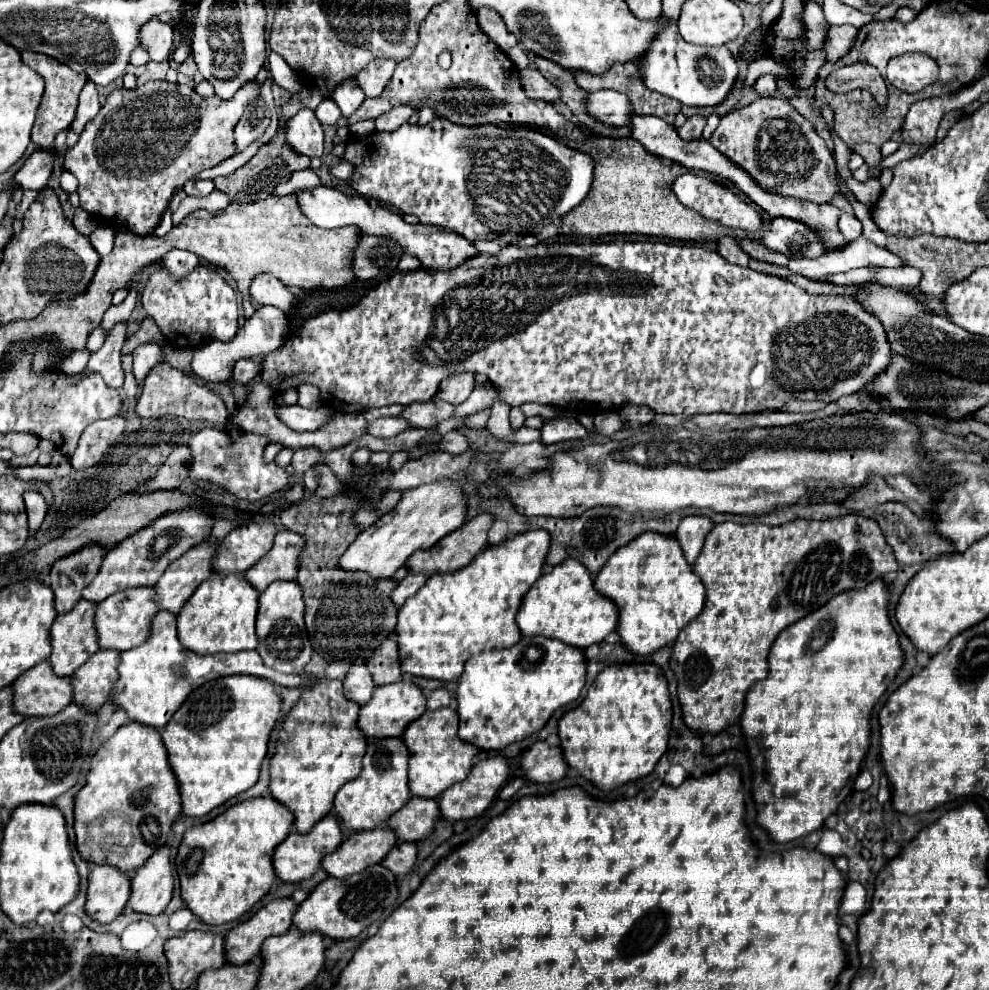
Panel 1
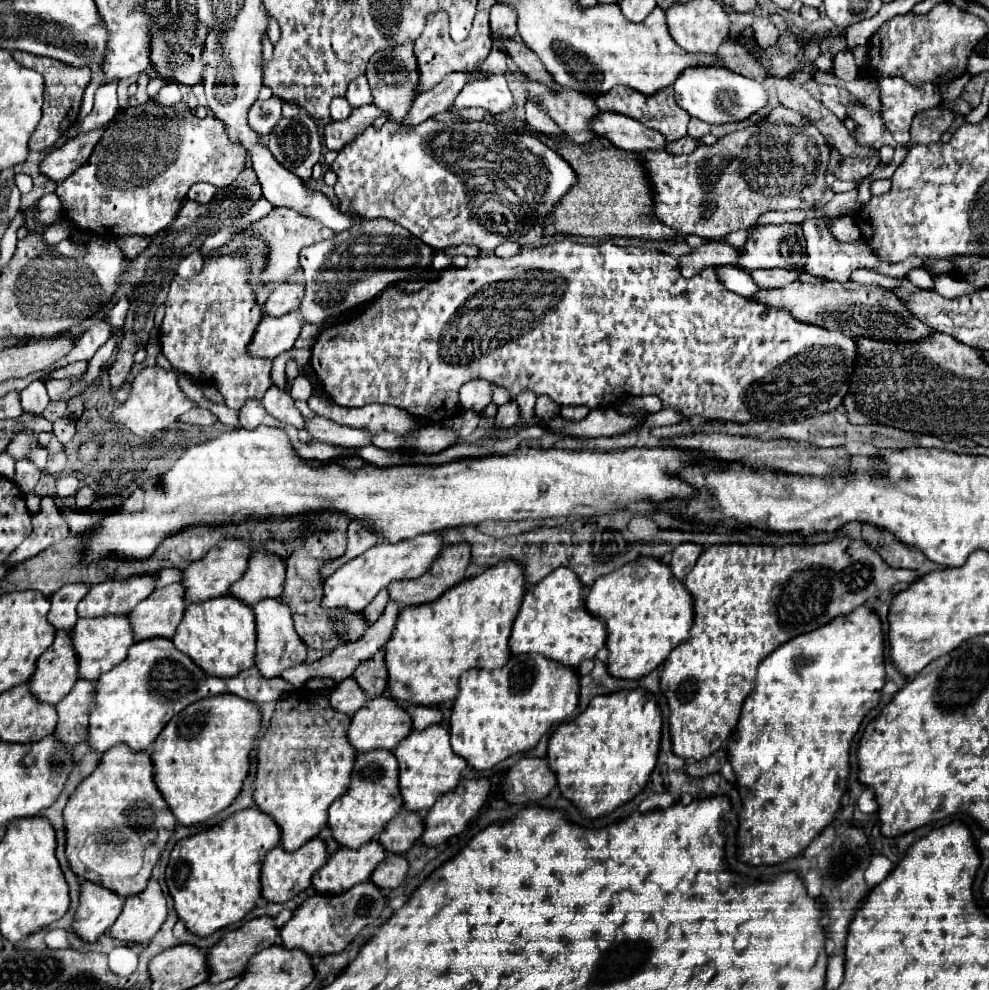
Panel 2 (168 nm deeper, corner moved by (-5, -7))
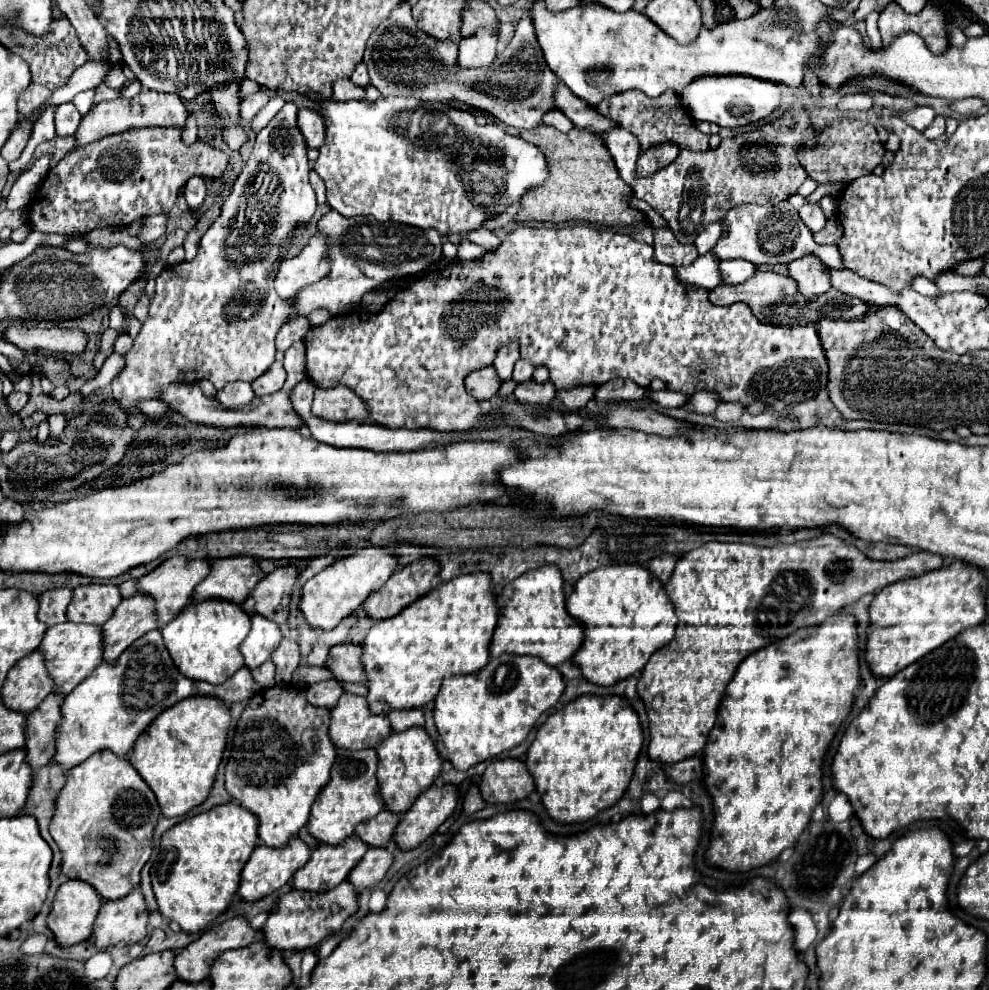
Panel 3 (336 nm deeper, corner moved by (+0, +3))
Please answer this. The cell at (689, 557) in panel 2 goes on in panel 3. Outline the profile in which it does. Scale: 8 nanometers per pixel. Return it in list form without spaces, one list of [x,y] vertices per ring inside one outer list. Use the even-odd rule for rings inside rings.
[[[665,554],[665,556],[661,556],[661,558],[653,558],[653,560],[649,562],[647,570],[665,584],[665,582],[671,578],[671,572],[673,572],[673,568],[675,568],[675,562],[677,562],[675,556]]]

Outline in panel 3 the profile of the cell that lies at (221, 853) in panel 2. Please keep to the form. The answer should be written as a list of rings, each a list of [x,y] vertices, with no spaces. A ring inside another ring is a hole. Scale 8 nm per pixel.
[[[233,802],[185,818],[169,828],[161,836],[161,852],[151,866],[151,886],[159,914],[175,920],[183,932],[203,930],[227,910],[237,892],[241,870],[257,844],[255,816]]]

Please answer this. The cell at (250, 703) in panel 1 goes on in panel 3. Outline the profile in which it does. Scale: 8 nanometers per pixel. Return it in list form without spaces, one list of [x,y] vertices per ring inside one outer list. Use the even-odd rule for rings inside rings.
[[[191,696],[167,708],[137,738],[127,758],[157,796],[163,816],[183,816],[207,798],[225,750],[229,722],[229,708],[221,700]]]

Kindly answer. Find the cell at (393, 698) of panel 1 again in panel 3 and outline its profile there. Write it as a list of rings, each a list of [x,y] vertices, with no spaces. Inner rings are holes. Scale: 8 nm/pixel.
[[[343,694],[341,700],[331,708],[331,724],[329,724],[329,738],[333,738],[335,748],[347,750],[363,750],[363,748],[377,748],[381,740],[391,734],[391,724],[387,714],[373,716],[367,710],[367,700],[355,694]]]

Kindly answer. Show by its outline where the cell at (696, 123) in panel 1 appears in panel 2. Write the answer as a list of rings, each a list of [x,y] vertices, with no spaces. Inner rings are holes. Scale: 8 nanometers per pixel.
[[[690,136],[666,144],[666,152],[672,152],[672,154],[690,154],[694,150],[696,150],[696,140]]]

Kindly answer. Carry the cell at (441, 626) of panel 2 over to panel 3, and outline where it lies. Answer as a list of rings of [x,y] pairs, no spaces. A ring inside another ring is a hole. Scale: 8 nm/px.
[[[487,574],[457,576],[451,582],[439,584],[429,594],[409,604],[397,616],[379,620],[363,640],[363,668],[367,672],[367,704],[373,714],[389,710],[423,708],[431,702],[441,686],[441,680],[451,674],[473,674],[489,662],[489,642],[497,626],[497,606],[491,594],[491,578]]]

